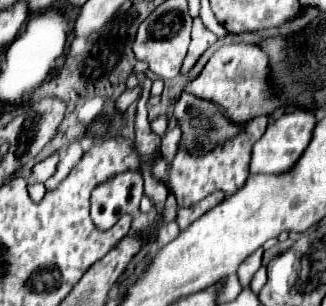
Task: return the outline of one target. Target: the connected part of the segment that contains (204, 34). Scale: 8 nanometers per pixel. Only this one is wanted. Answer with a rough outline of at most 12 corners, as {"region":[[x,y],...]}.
{"region":[[194,18],[192,44],[186,54],[182,72],[216,42],[216,36]]}

